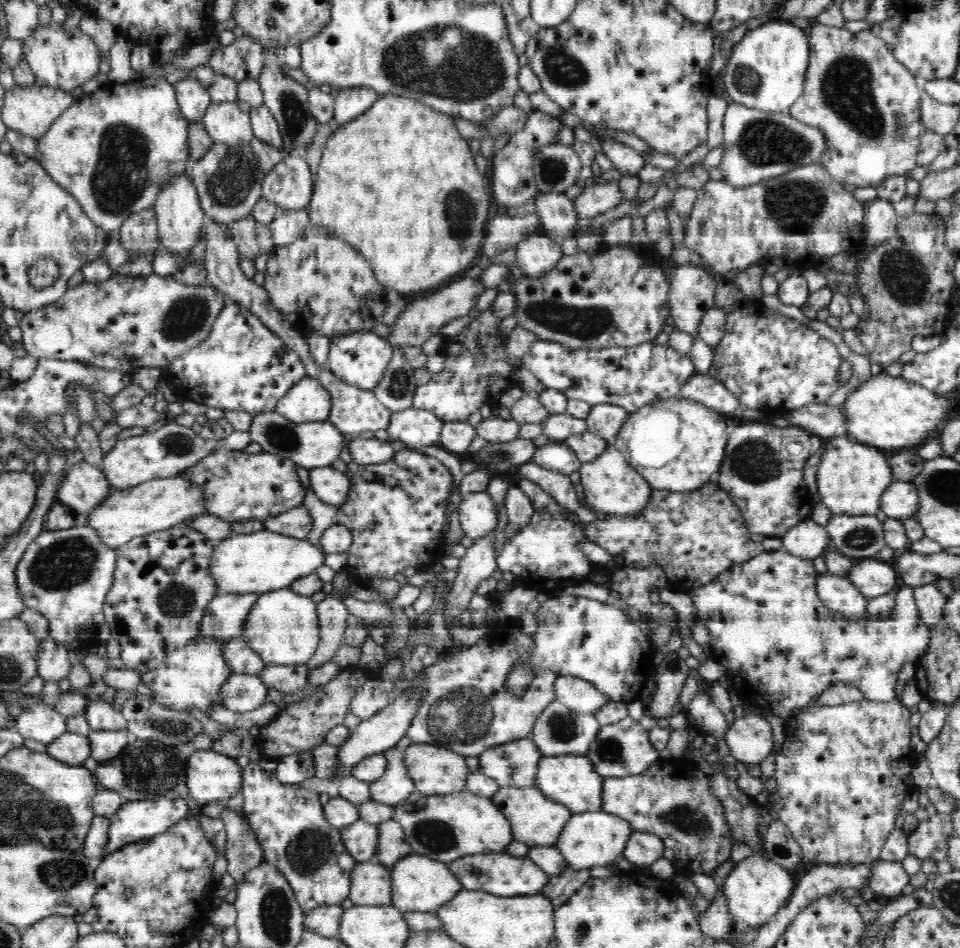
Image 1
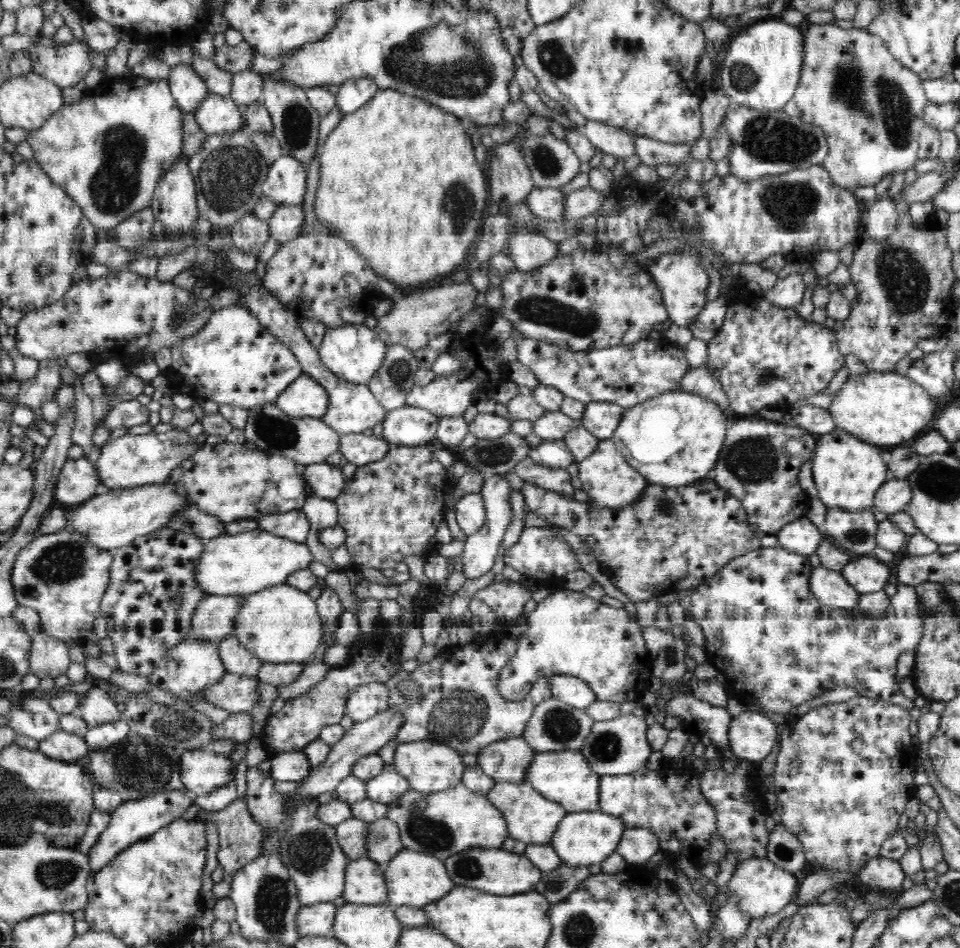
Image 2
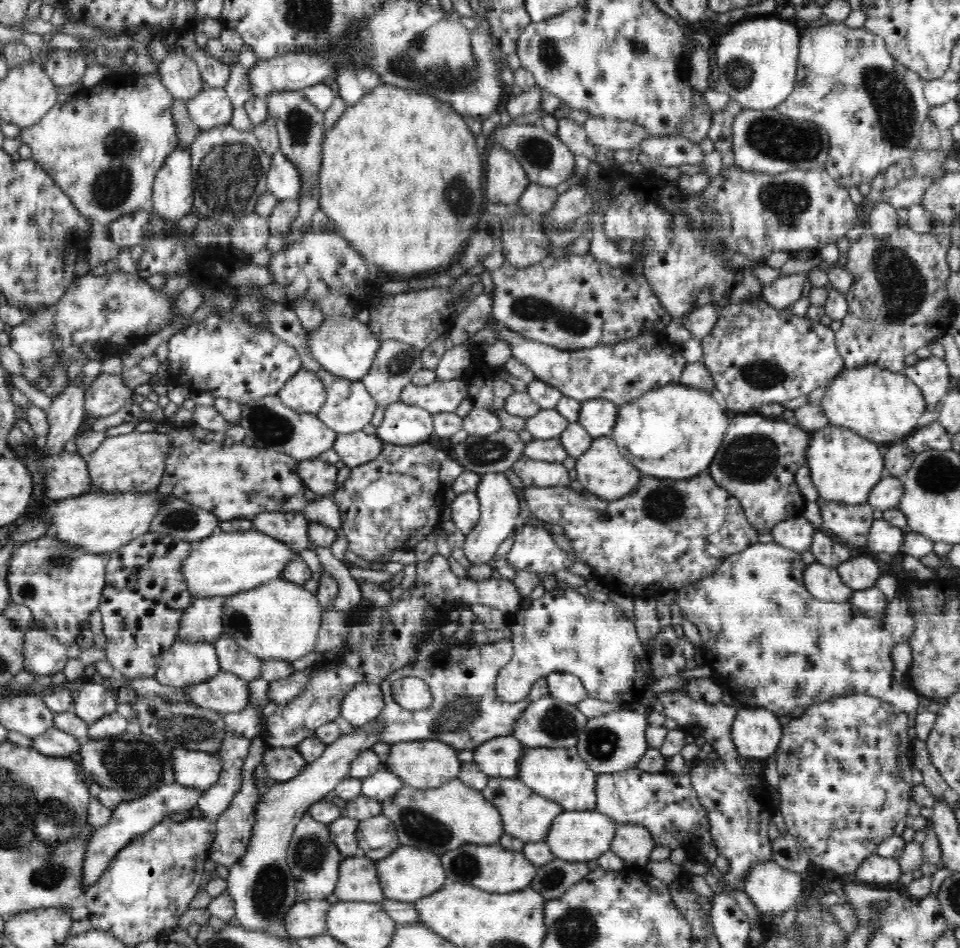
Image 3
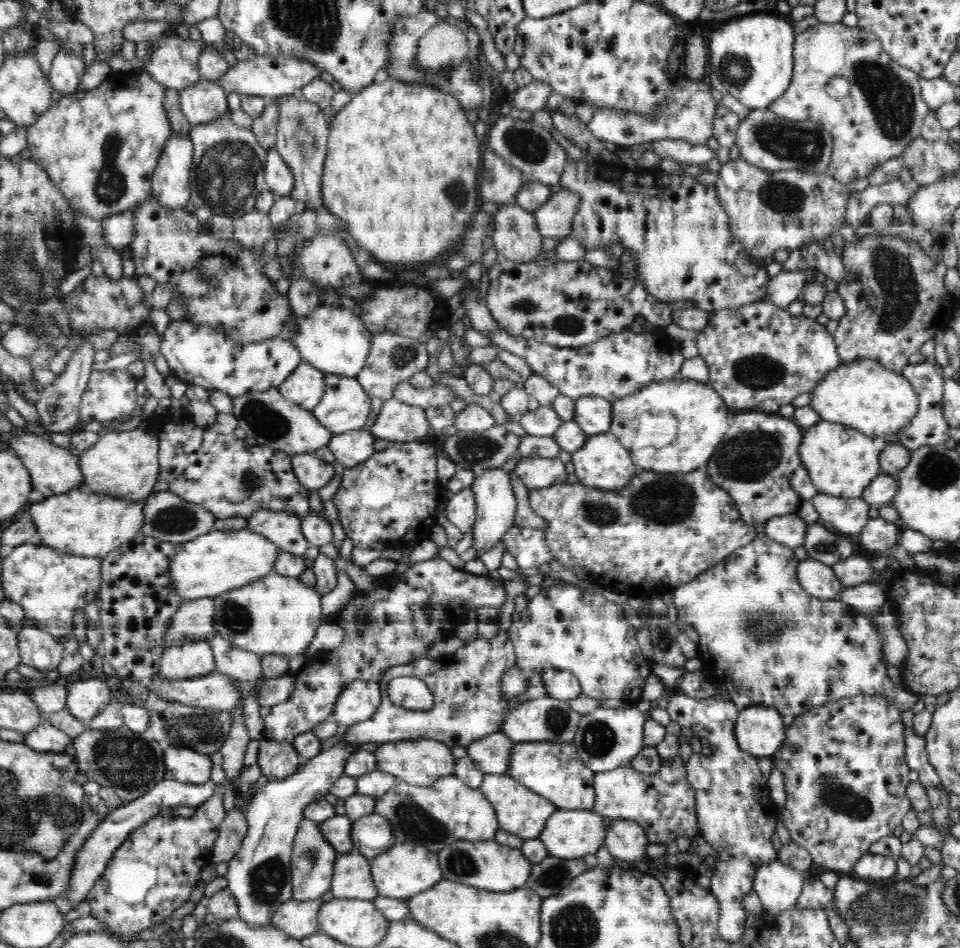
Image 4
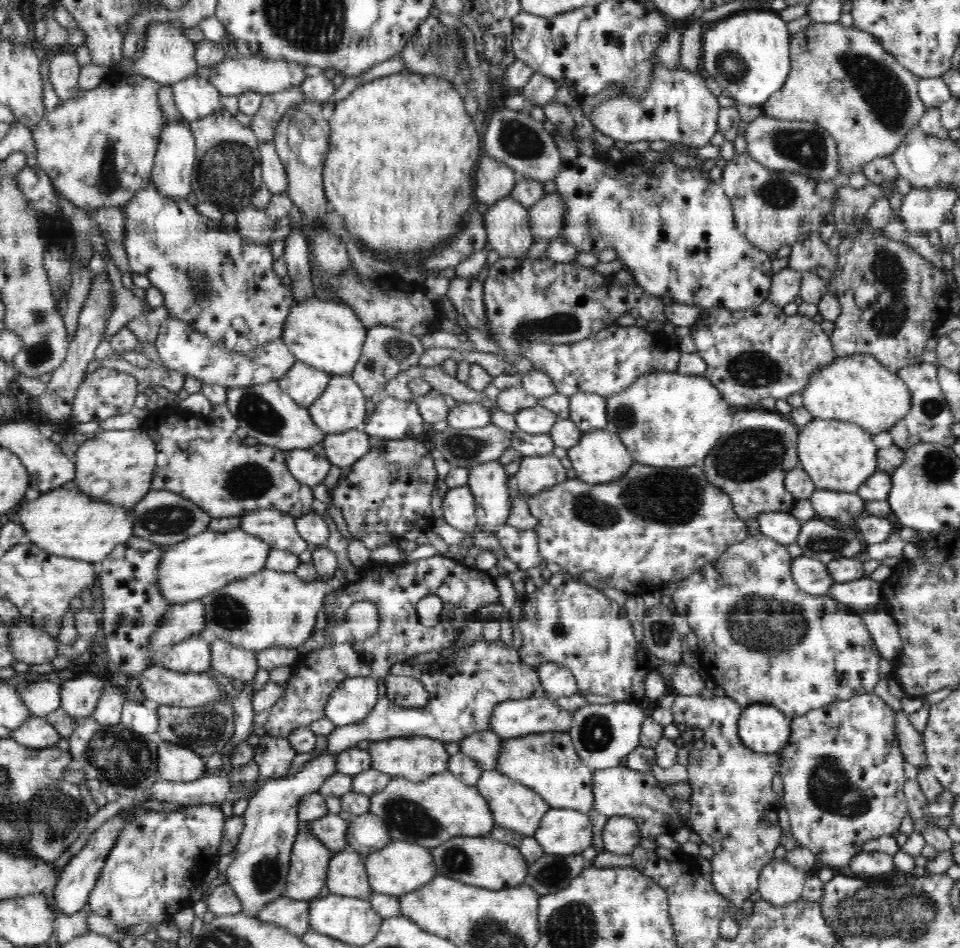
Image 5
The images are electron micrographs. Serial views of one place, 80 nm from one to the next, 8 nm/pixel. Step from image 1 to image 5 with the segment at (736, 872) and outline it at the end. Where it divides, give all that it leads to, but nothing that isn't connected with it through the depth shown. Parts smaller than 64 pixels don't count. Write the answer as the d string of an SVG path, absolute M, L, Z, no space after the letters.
M774 858L761 869L757 891L769 906L782 907L800 901L806 880L806 872L786 860Z

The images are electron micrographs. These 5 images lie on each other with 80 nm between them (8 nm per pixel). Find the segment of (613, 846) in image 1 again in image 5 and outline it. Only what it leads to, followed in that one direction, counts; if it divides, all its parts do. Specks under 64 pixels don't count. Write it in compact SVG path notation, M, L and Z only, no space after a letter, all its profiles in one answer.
M551 808L543 817L539 830L533 836L543 848L545 854L578 854L592 846L592 829L588 814L573 809Z

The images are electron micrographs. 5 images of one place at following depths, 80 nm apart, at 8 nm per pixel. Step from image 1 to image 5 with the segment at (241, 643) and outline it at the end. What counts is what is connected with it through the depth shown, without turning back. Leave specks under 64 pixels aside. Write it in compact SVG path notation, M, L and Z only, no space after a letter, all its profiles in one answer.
M210 638L211 668L234 680L252 681L259 664L257 653L234 646L221 638Z

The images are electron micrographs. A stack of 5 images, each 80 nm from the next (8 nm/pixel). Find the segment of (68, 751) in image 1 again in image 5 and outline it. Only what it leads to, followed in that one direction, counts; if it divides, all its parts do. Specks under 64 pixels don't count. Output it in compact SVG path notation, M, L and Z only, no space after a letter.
M32 717L18 728L10 729L10 737L29 748L52 748L62 736L43 717Z

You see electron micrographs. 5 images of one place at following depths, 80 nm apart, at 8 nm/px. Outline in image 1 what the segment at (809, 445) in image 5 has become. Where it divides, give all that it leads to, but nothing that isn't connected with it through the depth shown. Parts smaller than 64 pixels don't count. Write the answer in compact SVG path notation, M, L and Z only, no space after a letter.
M849 435L828 438L818 463L817 492L832 515L875 515L883 492L894 482L887 454L879 448L856 441Z

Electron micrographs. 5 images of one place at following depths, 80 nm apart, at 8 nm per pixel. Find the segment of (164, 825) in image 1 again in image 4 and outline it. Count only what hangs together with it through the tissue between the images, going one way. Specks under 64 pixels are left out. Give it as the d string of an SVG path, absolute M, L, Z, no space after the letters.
M162 780L148 789L144 796L137 800L132 800L128 804L111 809L111 812L99 821L97 827L90 833L90 836L84 841L83 847L75 856L75 867L72 868L72 878L70 890L66 892L64 898L70 901L71 909L74 910L80 902L84 901L88 892L101 880L105 872L108 861L117 851L117 848L130 836L132 831L139 830L150 820L160 816L160 811L172 809L180 806L196 807L204 805L207 801L215 799L218 784L210 781L206 784L184 784L176 780Z

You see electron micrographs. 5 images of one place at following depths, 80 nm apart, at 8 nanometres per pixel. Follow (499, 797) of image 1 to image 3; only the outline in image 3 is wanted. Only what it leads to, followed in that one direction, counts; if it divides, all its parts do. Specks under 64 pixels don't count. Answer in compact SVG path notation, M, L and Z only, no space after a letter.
M490 777L481 794L499 810L506 833L525 843L544 842L554 824L554 820L563 814L560 804L536 794L519 779L494 779Z

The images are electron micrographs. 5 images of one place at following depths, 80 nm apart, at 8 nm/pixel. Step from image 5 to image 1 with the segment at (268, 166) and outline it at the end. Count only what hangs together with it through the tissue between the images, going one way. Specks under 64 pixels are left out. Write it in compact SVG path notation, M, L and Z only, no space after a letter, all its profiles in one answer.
M301 153L287 154L262 180L262 196L282 210L308 208L314 182Z

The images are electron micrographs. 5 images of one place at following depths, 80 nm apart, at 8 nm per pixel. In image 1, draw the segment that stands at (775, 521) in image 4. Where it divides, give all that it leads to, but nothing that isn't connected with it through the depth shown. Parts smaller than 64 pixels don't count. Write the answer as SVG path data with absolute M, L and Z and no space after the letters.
M811 518L795 524L780 539L783 550L794 556L812 560L824 554L831 540L825 526L818 525Z

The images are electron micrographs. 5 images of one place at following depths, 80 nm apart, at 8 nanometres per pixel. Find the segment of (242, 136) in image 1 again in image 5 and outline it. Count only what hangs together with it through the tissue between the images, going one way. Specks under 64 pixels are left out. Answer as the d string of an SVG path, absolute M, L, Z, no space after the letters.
M194 75L172 84L176 108L188 122L222 111L221 92L205 78Z

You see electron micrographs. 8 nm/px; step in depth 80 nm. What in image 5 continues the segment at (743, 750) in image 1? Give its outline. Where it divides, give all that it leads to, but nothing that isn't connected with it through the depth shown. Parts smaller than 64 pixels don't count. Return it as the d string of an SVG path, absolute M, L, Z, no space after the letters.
M748 705L737 720L740 741L757 754L778 753L790 736L790 722L772 705Z

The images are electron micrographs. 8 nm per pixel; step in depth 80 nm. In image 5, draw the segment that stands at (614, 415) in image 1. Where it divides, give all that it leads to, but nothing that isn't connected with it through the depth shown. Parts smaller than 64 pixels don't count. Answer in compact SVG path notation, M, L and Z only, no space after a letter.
M588 394L570 397L569 419L583 432L604 429L608 422L606 398Z

